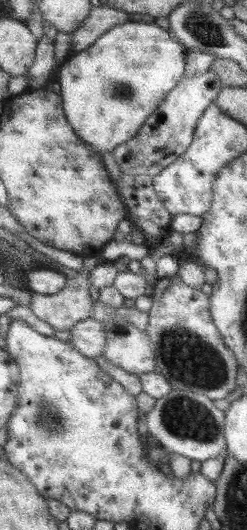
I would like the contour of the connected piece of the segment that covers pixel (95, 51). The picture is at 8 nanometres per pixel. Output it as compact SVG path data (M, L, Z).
M127 20L121 24L117 24L101 33L91 46L80 50L72 58L65 59L55 69L57 72L57 80L60 84L59 96L62 98L62 109L66 121L72 126L73 132L79 137L81 142L84 142L93 152L96 152L101 157L104 152L112 152L122 142L128 141L139 130L139 127L144 123L144 120L159 106L159 103L165 98L165 95L182 79L185 71L187 49L179 42L173 41L169 37L169 33L163 28L155 25L155 23L141 23Z

